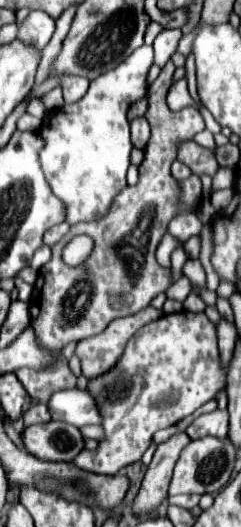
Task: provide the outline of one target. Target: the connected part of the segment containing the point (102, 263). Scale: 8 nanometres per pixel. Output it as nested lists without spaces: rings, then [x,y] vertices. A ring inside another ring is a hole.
[[[168,61],[160,77],[148,89],[148,121],[152,137],[144,149],[144,161],[140,165],[140,181],[136,187],[126,187],[112,205],[108,217],[96,223],[78,223],[52,245],[52,259],[40,267],[30,299],[30,325],[36,333],[36,341],[42,349],[48,349],[54,357],[76,339],[88,339],[102,333],[110,321],[128,317],[142,311],[150,301],[172,287],[172,271],[158,265],[154,251],[162,235],[174,217],[172,203],[176,203],[176,179],[170,175],[170,165],[176,159],[176,143],[180,139],[192,139],[198,131],[204,131],[204,119],[196,107],[186,107],[178,113],[166,105],[166,93],[172,83],[174,65]],[[76,235],[88,235],[94,239],[94,251],[90,259],[80,267],[68,267],[62,263],[62,247]]]

